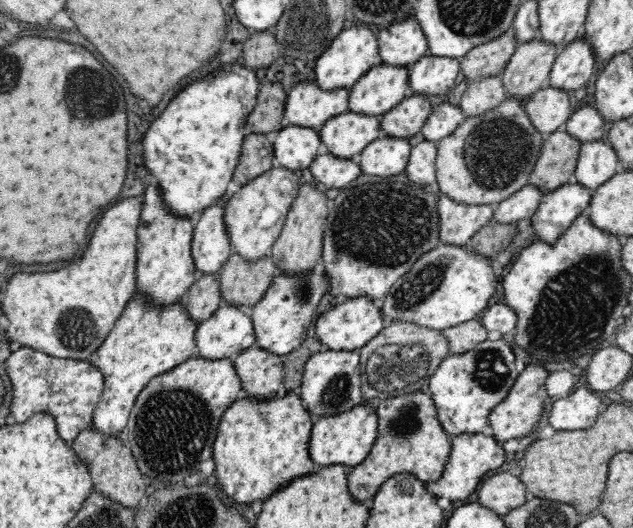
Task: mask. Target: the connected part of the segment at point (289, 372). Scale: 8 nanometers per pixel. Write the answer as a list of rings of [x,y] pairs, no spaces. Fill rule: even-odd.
[[[306,337],[300,347],[283,356],[283,391],[299,390],[306,362],[312,355],[316,355],[316,353],[320,353],[320,351],[324,351],[325,349],[325,345],[318,338]]]

